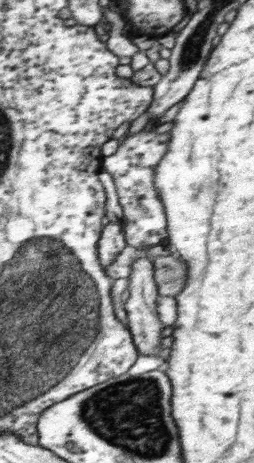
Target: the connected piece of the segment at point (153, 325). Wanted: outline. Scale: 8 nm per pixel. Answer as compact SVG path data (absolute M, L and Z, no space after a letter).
M148 257L136 258L130 264L130 274L128 277L128 300L124 302L127 324L130 332L133 333L134 344L138 347L138 352L142 355L156 355L166 360L169 348L160 348L162 339L161 330L164 328L158 318L156 318L156 308L154 305L157 290L152 279L152 261Z

